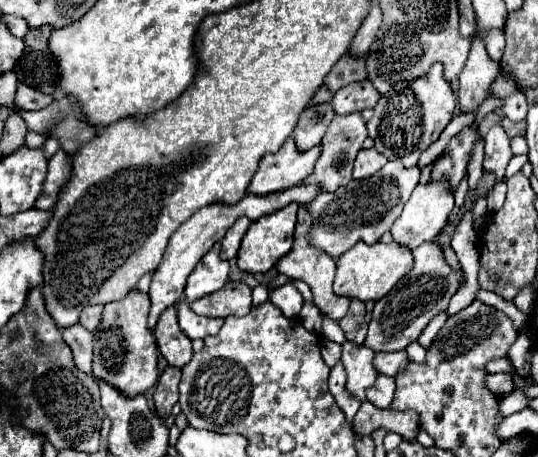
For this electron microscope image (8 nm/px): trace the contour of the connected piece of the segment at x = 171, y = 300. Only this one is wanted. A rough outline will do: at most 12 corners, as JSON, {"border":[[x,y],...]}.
{"border":[[318,186],[200,208],[170,238],[150,284],[148,328],[184,296],[198,260],[240,216],[252,222]]}

